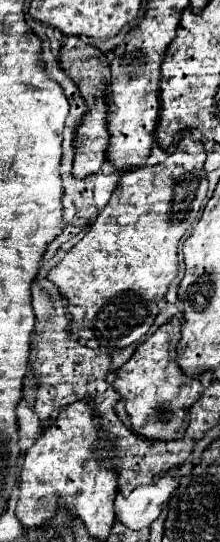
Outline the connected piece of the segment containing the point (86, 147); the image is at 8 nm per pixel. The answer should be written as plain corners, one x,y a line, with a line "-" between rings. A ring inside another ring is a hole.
78,141
74,147
74,169
72,175
76,179
84,179
88,175
94,175
102,163
104,163
104,151
108,147
108,141

